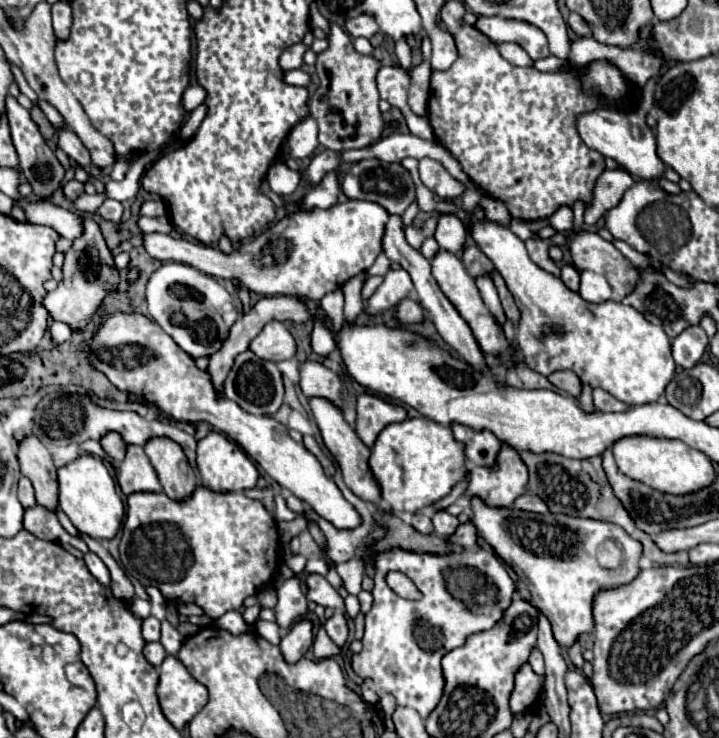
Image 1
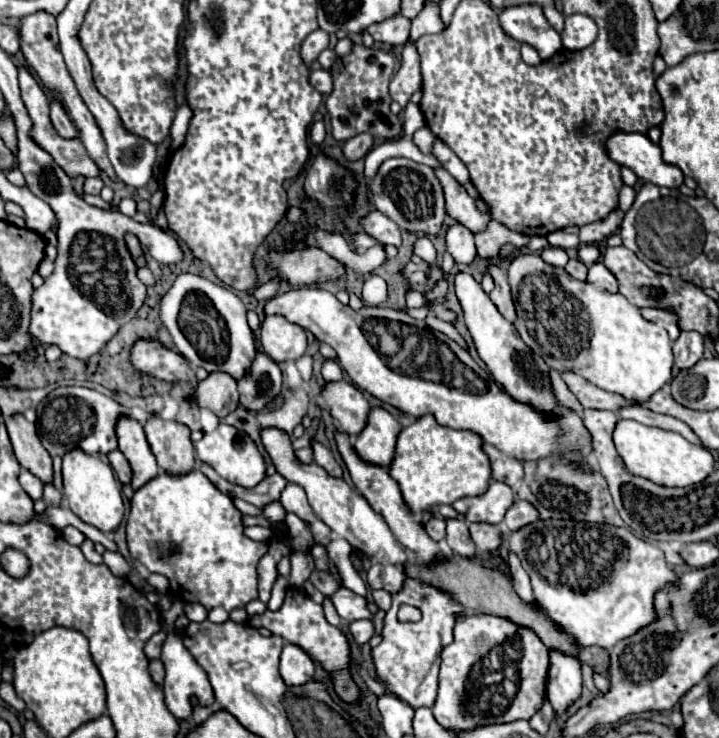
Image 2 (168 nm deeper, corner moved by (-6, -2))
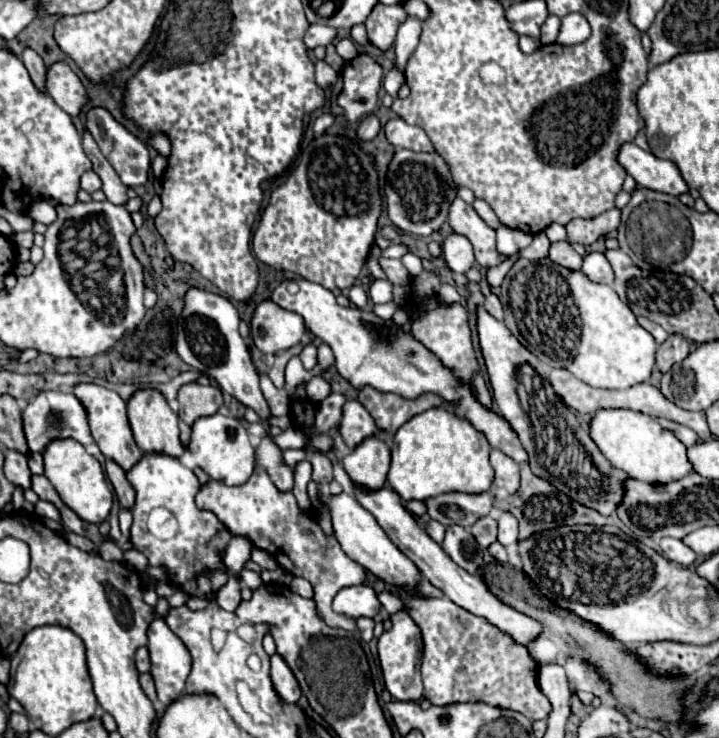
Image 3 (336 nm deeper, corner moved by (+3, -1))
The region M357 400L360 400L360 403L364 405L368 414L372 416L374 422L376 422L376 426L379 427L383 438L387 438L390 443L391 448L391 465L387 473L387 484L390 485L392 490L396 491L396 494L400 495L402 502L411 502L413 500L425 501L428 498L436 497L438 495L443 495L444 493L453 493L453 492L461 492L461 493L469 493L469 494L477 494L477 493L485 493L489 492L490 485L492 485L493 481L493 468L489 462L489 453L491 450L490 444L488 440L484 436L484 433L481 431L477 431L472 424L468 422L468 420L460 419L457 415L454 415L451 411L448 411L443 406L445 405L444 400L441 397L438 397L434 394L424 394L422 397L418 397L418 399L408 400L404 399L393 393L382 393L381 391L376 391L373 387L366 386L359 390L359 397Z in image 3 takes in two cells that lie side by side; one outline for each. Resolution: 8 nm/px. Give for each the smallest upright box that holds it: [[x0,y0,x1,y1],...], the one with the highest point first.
[[357,386,445,440],[387,407,493,502]]

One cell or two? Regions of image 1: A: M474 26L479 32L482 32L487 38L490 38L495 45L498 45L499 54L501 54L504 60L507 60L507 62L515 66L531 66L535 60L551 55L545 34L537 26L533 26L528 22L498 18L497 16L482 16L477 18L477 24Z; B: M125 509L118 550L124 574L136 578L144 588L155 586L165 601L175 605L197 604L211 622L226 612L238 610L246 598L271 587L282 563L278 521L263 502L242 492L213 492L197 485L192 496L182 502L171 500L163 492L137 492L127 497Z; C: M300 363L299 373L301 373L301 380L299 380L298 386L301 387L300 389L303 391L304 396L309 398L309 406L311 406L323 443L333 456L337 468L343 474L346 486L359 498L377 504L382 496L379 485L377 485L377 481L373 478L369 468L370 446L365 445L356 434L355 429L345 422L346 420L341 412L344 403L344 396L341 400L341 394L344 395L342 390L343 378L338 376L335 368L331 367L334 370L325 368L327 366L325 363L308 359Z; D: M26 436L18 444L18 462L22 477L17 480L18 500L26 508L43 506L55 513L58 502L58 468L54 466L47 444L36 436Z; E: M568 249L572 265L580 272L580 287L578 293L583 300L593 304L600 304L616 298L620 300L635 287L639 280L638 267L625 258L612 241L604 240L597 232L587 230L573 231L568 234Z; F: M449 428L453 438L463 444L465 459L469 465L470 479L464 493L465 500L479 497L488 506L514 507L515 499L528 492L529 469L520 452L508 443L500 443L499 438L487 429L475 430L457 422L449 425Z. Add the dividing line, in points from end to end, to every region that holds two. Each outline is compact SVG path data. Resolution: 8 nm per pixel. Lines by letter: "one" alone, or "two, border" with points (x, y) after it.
A: two, border (497, 44), (503, 41), (512, 41), (533, 61)
B: one
C: two, border (309, 398), (312, 396), (325, 397), (341, 407)
D: two, border (22, 476), (30, 482), (38, 505)
E: two, border (580, 273), (584, 269), (590, 269), (599, 273), (608, 282), (613, 297)
F: two, border (501, 443), (492, 464), (469, 467)

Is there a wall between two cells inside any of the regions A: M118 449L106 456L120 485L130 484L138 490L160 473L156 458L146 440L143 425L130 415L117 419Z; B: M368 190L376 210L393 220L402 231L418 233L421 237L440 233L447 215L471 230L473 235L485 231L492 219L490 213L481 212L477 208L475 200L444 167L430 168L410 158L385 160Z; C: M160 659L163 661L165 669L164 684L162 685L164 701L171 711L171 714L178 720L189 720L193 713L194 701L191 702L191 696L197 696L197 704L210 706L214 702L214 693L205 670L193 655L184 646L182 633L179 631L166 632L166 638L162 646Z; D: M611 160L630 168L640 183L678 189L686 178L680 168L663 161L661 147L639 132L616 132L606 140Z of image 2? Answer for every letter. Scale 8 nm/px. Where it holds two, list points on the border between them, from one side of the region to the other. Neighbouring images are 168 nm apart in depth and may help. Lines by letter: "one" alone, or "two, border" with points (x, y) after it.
A: two, border (117, 449), (123, 454), (130, 465), (130, 483)
B: two, border (434, 169), (434, 174), (440, 181), (445, 200), (445, 210), (448, 214)
C: one
D: one

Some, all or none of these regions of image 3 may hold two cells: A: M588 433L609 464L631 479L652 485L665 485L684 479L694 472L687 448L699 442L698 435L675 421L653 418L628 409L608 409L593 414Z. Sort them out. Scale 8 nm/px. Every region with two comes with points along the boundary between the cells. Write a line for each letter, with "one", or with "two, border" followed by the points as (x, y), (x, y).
A: two, border (655, 418), (661, 426), (670, 430), (687, 447)

